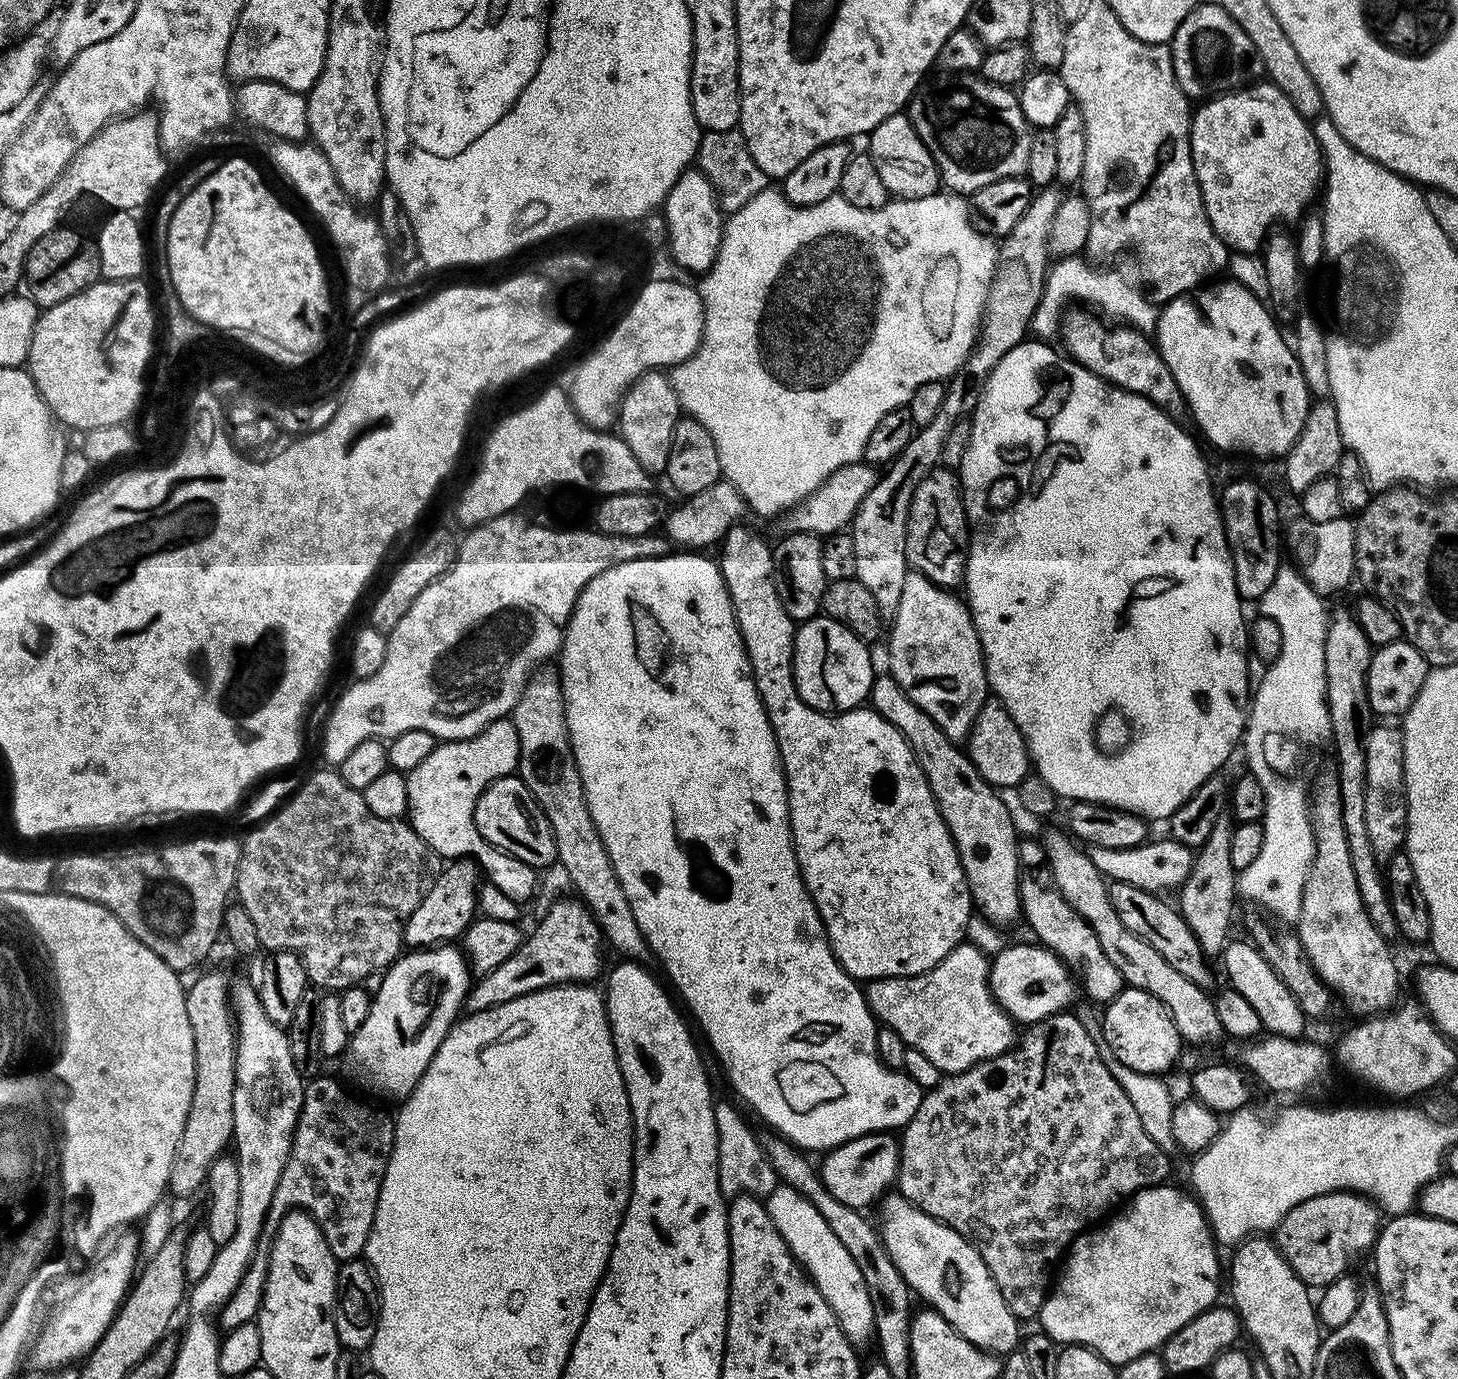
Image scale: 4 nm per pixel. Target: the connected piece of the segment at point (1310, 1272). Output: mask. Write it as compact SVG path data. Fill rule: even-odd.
M1351 1190L1342 1192L1327 1192L1321 1196L1310 1198L1306 1202L1298 1202L1294 1210L1290 1210L1282 1218L1282 1222L1274 1229L1274 1243L1282 1258L1294 1270L1294 1274L1309 1289L1323 1290L1335 1280L1349 1271L1348 1263L1359 1252L1373 1247L1376 1237L1382 1227L1382 1212L1369 1197L1357 1194Z

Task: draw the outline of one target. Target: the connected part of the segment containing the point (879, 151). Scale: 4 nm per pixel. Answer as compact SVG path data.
M903 112L886 118L872 133L869 133L868 142L870 142L868 154L872 157L889 195L897 199L913 200L935 195L939 191L942 181L937 164L920 135L917 134L907 113Z

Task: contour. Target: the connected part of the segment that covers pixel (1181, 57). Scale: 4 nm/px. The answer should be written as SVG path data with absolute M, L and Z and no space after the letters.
M1219 2L1197 3L1196 9L1186 14L1182 26L1178 26L1172 35L1170 47L1174 78L1192 102L1203 101L1223 93L1229 86L1239 85L1240 71L1250 67L1256 60L1254 42L1250 42L1242 26L1238 26L1238 22L1226 14Z

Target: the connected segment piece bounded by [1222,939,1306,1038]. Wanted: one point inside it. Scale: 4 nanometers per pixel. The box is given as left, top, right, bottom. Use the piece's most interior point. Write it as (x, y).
(1249, 974)

